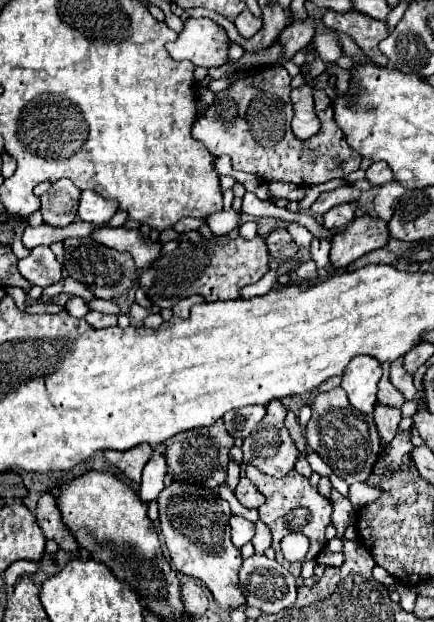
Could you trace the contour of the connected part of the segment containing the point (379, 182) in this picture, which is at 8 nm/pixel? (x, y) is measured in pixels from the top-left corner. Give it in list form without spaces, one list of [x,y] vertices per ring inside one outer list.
[[[373,162],[367,168],[365,178],[371,182],[371,186],[383,186],[383,184],[387,184],[387,182],[393,180],[393,172],[389,170],[387,162]]]

